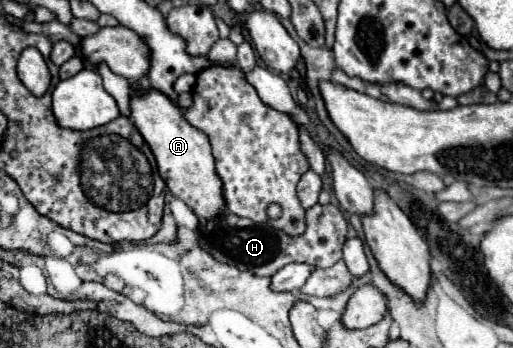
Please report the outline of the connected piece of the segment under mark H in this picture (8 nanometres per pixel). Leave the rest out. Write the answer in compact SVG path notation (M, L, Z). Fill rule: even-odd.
M316 204L306 210L306 232L298 238L290 238L282 230L274 230L270 224L256 224L248 218L234 216L232 212L220 212L214 220L202 220L198 226L198 246L210 252L222 264L234 264L236 268L250 270L258 276L274 276L280 268L292 262L308 262L314 268L330 268L342 258L342 244L346 240L348 224L340 208L328 204Z

